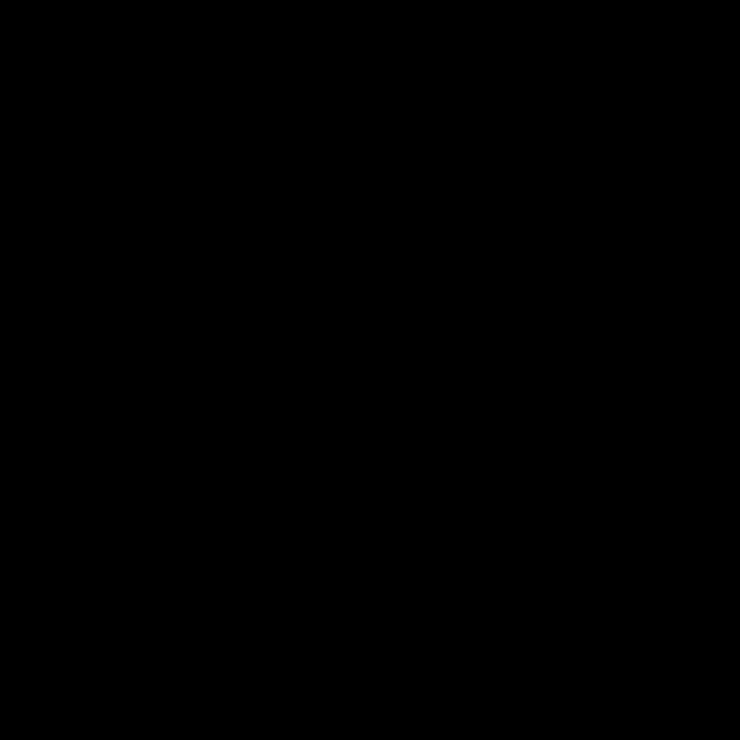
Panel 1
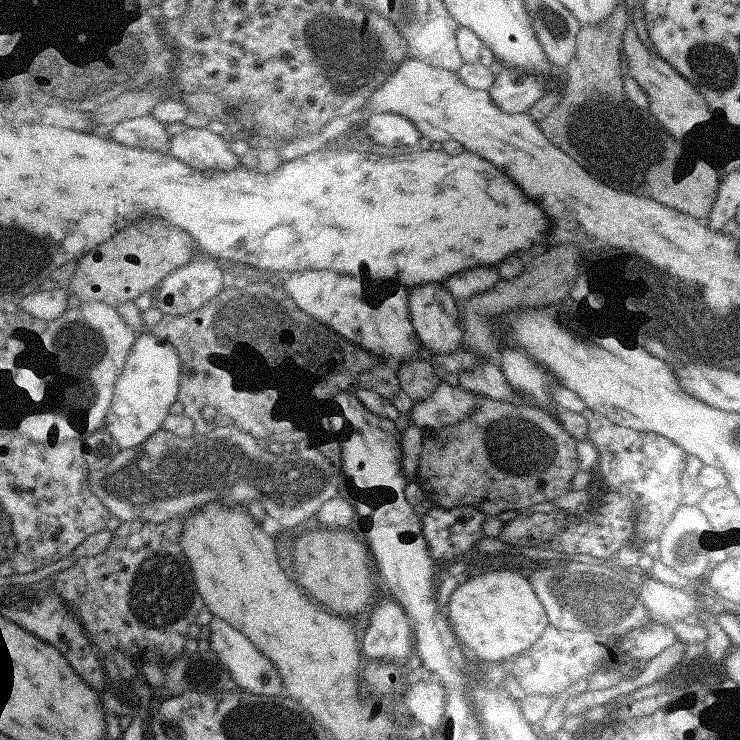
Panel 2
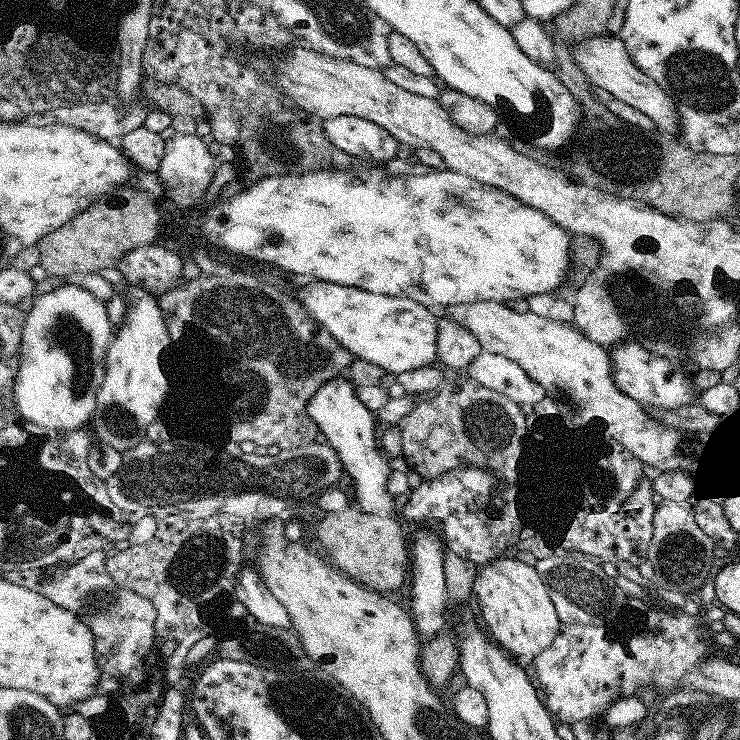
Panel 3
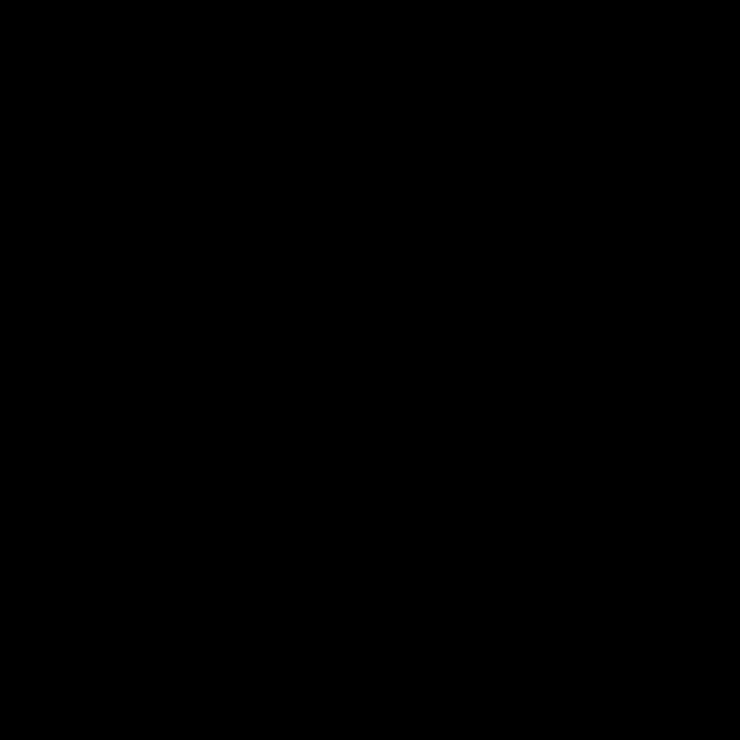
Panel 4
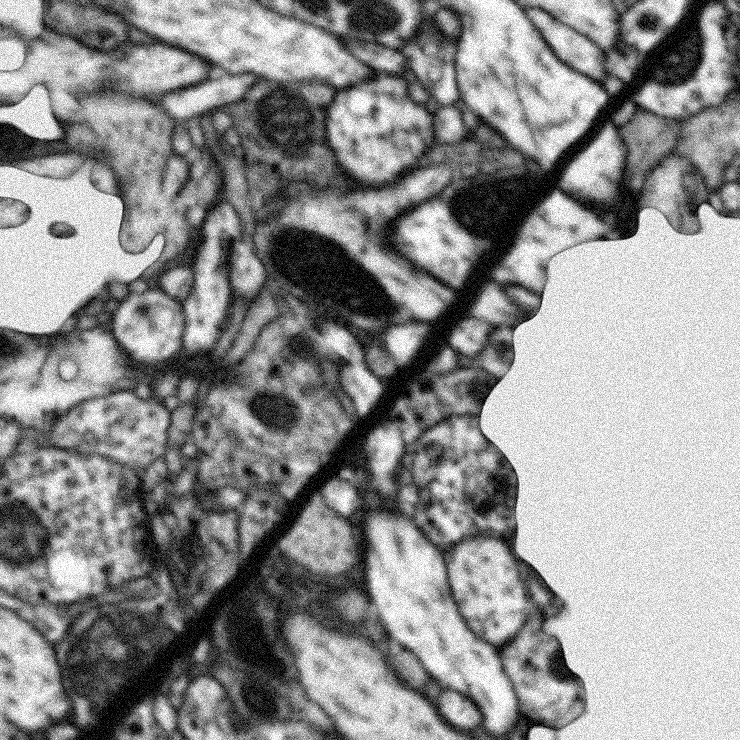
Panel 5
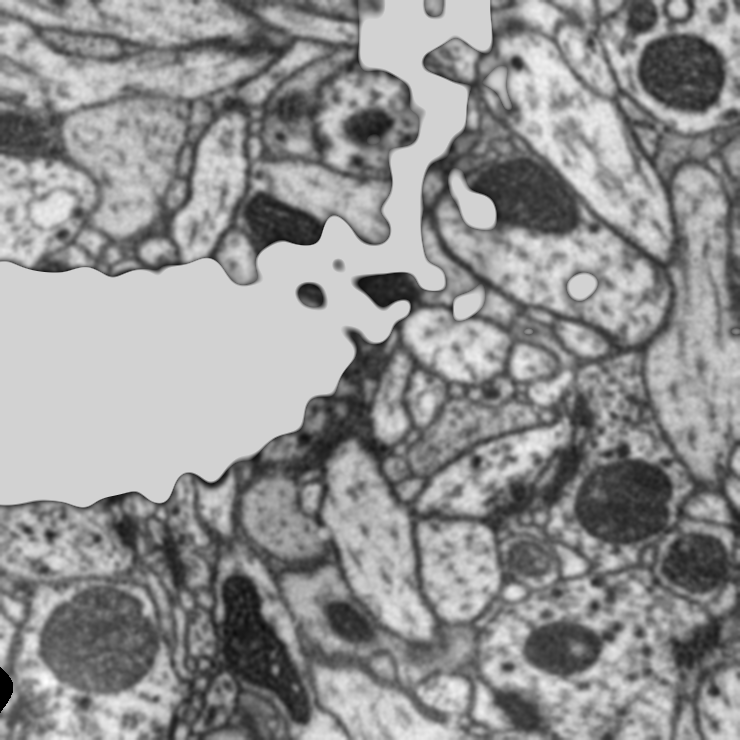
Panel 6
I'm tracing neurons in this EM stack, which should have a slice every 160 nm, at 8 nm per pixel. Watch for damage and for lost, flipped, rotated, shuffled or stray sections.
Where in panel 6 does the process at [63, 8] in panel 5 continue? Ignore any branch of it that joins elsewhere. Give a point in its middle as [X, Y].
[106, 47]

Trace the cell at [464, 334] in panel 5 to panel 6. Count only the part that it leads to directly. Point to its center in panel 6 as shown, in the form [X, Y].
[527, 363]

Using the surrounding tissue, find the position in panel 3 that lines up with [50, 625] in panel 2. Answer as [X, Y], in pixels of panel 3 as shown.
[78, 604]

